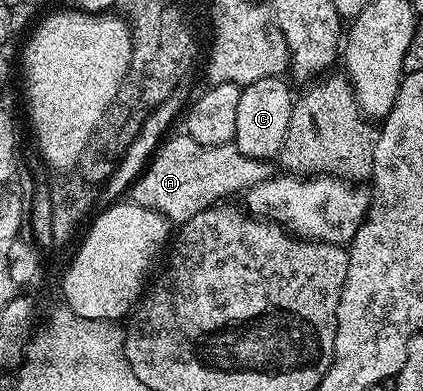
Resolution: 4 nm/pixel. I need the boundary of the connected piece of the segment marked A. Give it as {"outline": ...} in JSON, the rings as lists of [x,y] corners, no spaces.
{"outline":[[[180,134],[171,140],[165,139],[156,149],[155,155],[148,161],[147,167],[130,189],[130,200],[138,206],[148,207],[152,211],[167,217],[172,222],[189,220],[194,214],[213,207],[217,202],[222,202],[226,196],[232,196],[235,192],[247,194],[254,186],[272,179],[274,175],[272,160],[255,160],[246,158],[242,150],[236,148],[235,143],[223,144],[222,146],[202,146],[194,142],[186,134]]]}

